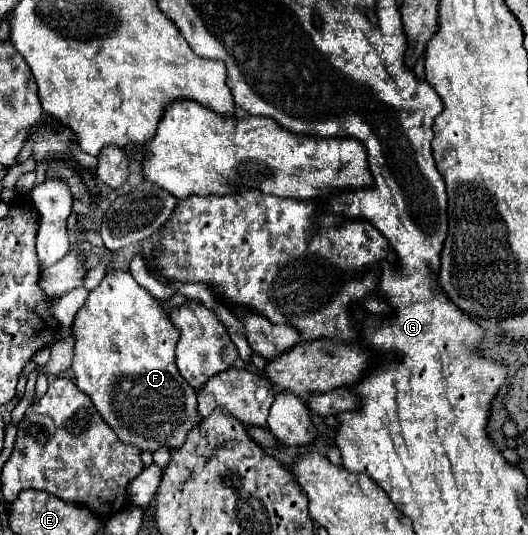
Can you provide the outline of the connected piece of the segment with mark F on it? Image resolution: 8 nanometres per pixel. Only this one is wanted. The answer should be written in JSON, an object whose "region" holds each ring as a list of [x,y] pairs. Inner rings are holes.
{"region":[[[111,270],[105,274],[103,282],[89,292],[85,304],[75,314],[71,330],[75,338],[75,356],[71,362],[75,384],[91,398],[97,412],[115,430],[119,440],[143,452],[155,452],[161,446],[171,450],[181,448],[187,434],[201,418],[197,414],[197,392],[181,378],[175,366],[179,330],[163,306],[141,288],[127,270]]]}

